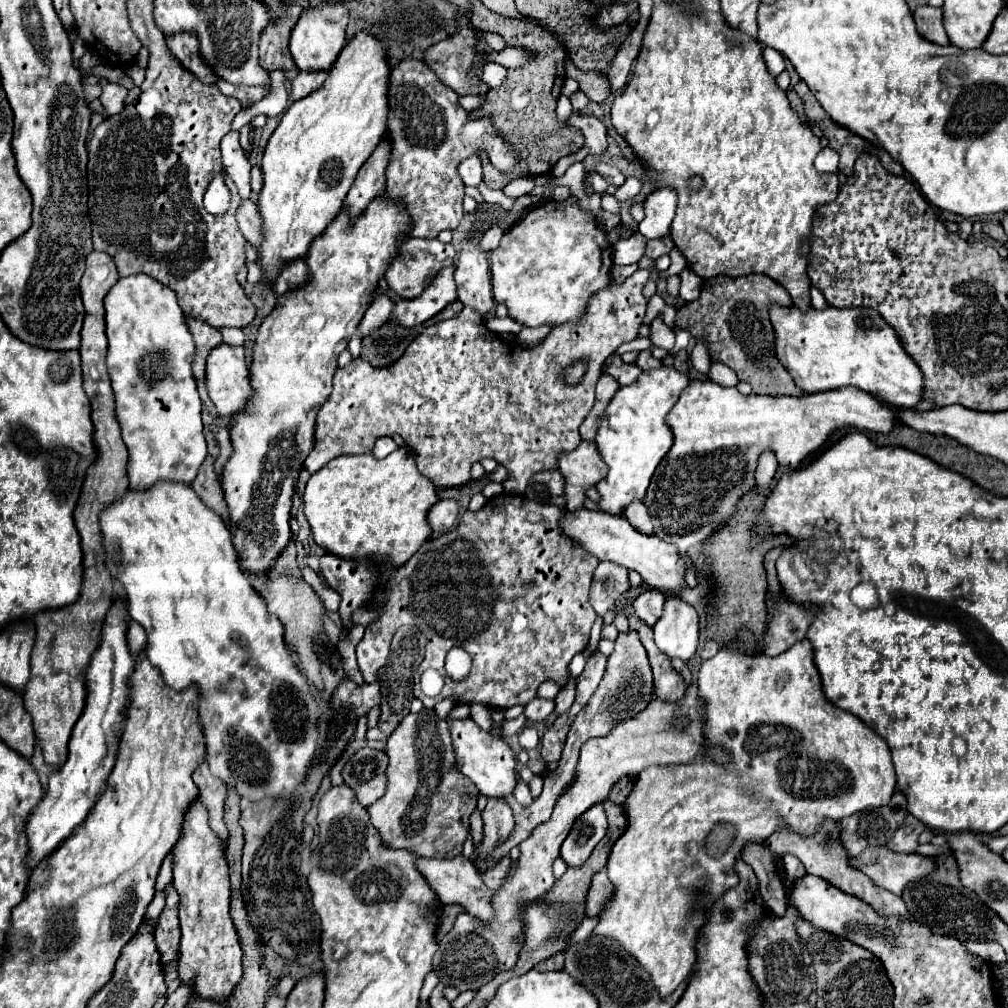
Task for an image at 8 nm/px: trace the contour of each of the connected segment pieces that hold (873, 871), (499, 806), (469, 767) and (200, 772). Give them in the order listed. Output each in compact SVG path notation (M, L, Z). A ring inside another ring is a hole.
M867 847L861 855L849 857L849 865L863 871L875 885L901 895L907 883L927 877L935 867L935 861L915 853L895 853L887 847Z
M487 799L487 807L481 813L485 839L479 847L475 847L477 859L485 857L497 843L505 841L505 837L513 831L513 813L505 799Z
M447 717L447 723L455 749L455 765L467 779L471 779L477 785L481 795L505 797L507 793L513 793L517 785L517 777L515 777L515 759L511 747L503 739L485 733L473 719Z
M203 761L203 765L199 765L195 769L193 781L199 787L199 797L203 799L205 807L209 809L211 829L215 829L219 833L219 837L223 837L223 841L227 841L227 829L223 823L223 805L225 805L225 797L227 797L227 785L209 771L207 761Z

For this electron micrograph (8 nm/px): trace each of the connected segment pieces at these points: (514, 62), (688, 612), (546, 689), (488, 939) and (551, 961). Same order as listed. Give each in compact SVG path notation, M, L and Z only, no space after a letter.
M509 47L509 49L503 49L501 53L483 53L485 61L499 61L503 67L521 67L521 59L529 59L531 53L529 51L523 51L523 49L517 49L517 47Z
M667 599L661 619L653 625L655 643L667 657L687 661L693 657L699 641L697 611L679 599Z
M545 681L537 689L537 695L543 699L553 699L553 697L557 697L557 693L559 693L559 685L555 681Z
M691 683L683 695L681 701L675 701L675 703L667 703L667 701L661 701L661 699L653 699L651 705L647 705L645 711L641 711L637 717L633 719L627 719L623 723L619 723L609 735L605 737L591 737L585 741L583 749L581 749L581 757L579 757L579 763L577 763L577 769L575 769L575 775L577 779L573 781L571 789L565 791L557 803L555 803L555 809L553 809L553 815L549 817L549 821L545 821L543 825L539 825L521 845L519 845L519 851L521 851L521 857L519 857L519 863L517 863L517 869L511 877L507 877L503 881L503 885L493 893L493 921L481 921L469 913L459 913L451 931L441 939L439 943L439 949L433 957L433 971L437 973L439 981L443 985L451 985L455 987L459 993L463 991L479 991L483 985L487 985L487 981L491 981L497 973L501 971L507 971L515 965L517 961L517 953L521 951L521 945L523 941L519 939L521 935L521 919L519 919L519 911L521 907L527 903L527 901L533 901L533 899L539 899L543 893L547 893L553 885L553 873L551 873L551 865L553 861L559 857L559 847L561 843L565 841L567 833L571 831L575 819L579 819L587 809L591 809L593 805L597 805L599 801L603 803L611 791L611 787L623 779L623 777L637 777L647 765L667 765L667 763L687 763L689 759L697 757L699 753L705 751L703 747L703 733L701 733L701 721L699 721L699 699L697 699L697 689L695 685Z
M555 953L547 961L541 961L533 967L535 971L561 971L563 969L563 953Z

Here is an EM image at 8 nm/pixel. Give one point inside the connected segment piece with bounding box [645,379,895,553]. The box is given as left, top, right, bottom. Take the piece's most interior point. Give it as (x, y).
(718, 434)

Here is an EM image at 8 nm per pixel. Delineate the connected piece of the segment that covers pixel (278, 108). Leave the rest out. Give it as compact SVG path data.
M283 69L271 71L273 89L271 89L269 95L265 95L259 103L253 105L255 115L277 117L277 115L281 115L287 109L287 105L289 105L289 93L287 93L287 87L285 87L285 73L287 71L283 71Z

